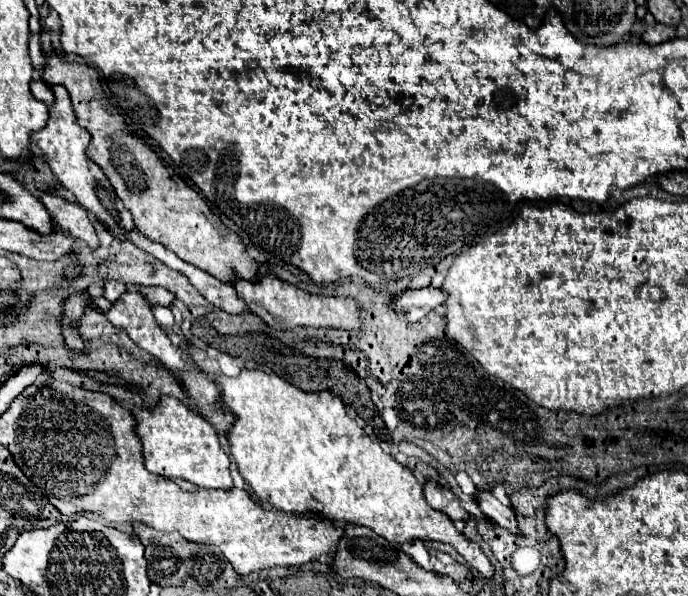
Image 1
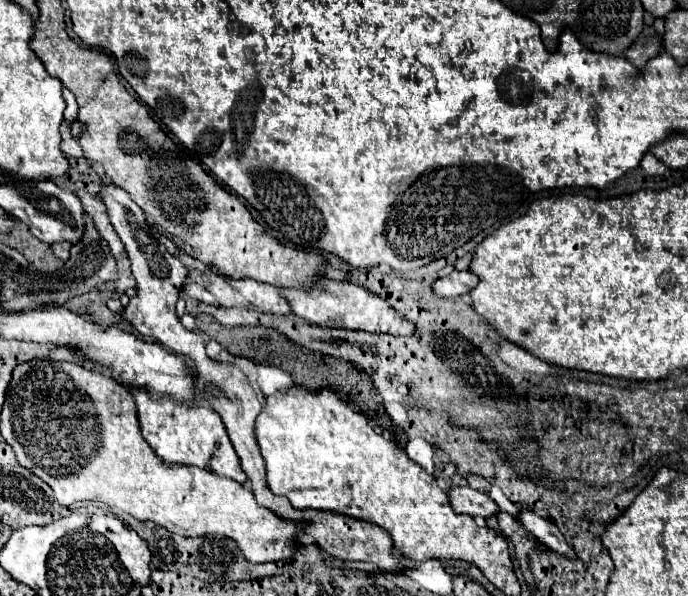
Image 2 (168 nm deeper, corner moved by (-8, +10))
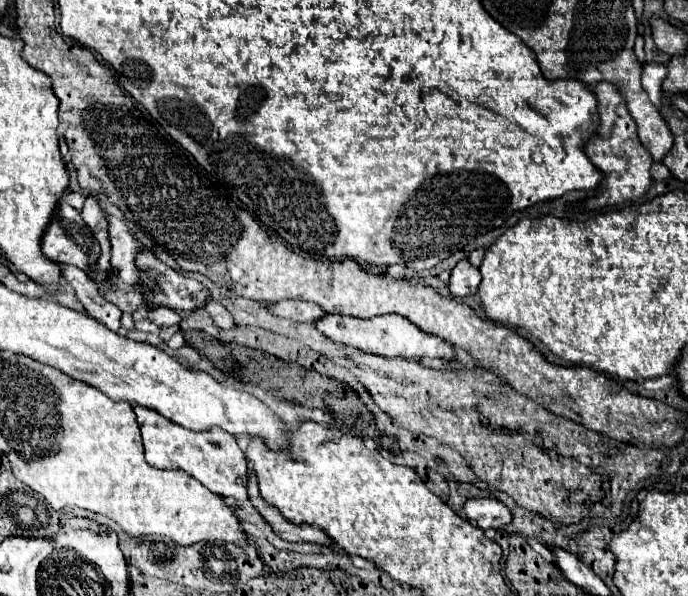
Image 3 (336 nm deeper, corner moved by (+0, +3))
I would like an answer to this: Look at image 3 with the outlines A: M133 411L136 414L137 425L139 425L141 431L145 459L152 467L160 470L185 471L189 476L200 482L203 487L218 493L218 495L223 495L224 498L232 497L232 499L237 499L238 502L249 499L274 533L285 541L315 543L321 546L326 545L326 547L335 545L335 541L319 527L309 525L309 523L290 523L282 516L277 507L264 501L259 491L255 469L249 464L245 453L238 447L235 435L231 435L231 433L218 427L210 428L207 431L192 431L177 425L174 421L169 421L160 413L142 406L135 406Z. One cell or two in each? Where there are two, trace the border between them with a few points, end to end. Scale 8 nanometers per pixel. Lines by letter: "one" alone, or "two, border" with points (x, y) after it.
A: two, border (250, 465), (246, 471), (246, 493), (248, 498)

